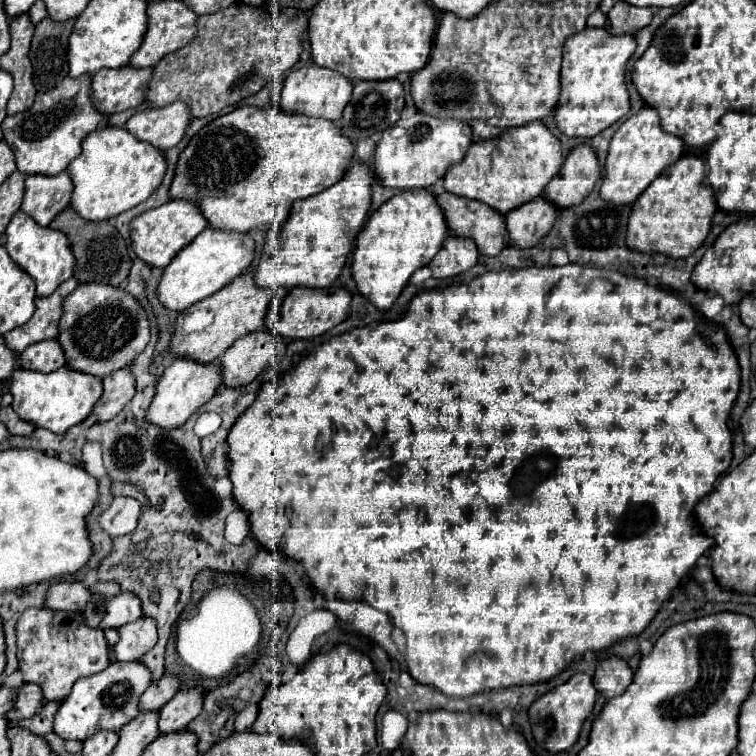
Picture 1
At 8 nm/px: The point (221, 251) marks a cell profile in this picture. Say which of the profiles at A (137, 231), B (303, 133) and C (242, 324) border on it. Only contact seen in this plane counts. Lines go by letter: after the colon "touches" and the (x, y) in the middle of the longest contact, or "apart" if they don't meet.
A: touches (183, 247)
B: touches (229, 230)
C: touches (212, 294)

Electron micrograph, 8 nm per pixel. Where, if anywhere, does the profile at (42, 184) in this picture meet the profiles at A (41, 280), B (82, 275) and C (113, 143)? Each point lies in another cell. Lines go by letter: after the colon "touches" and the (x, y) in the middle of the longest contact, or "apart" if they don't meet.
A: touches (33, 219)
B: touches (57, 215)
C: touches (71, 186)

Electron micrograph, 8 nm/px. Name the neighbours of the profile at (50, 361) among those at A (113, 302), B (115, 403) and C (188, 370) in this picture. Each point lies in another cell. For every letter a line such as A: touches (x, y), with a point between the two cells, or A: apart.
A: touches (62, 351)
B: apart
C: apart

